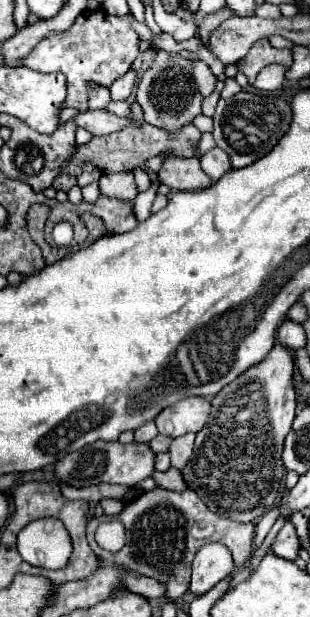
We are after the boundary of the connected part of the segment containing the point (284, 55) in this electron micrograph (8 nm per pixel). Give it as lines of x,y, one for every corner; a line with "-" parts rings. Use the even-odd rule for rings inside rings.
262,38
262,40
258,40
258,42
252,46
248,58
242,60
242,62
238,62
238,68
246,74
248,82
252,84
252,82
256,80
258,72
260,72
264,66
272,64
272,62
280,62
282,66
290,68
290,66
292,66
292,50
272,48
270,42
268,42
266,38

